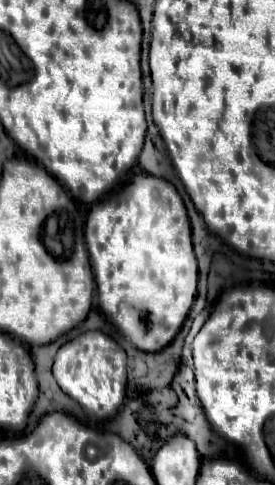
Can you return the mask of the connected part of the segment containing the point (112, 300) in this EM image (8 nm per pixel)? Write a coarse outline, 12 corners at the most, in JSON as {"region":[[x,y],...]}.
{"region":[[139,175],[85,223],[99,305],[141,351],[197,293],[177,189]]}

